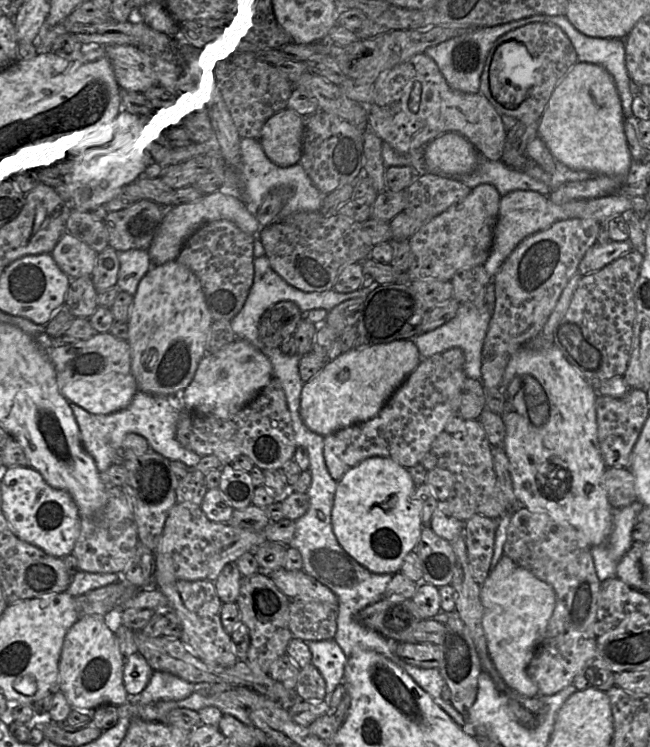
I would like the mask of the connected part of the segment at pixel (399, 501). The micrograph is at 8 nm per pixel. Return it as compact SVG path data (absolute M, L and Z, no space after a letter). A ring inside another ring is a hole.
M379 456L363 460L338 481L331 513L333 532L344 551L370 572L400 572L406 555L415 550L423 528L416 488L407 468L392 459Z

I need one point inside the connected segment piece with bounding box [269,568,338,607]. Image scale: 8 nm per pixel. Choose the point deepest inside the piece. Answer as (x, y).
(297, 584)

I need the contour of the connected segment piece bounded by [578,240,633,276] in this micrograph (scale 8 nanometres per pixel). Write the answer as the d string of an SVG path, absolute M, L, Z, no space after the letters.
M611 240L604 245L596 243L579 263L578 274L585 276L598 271L632 250L633 246L630 240L621 242Z

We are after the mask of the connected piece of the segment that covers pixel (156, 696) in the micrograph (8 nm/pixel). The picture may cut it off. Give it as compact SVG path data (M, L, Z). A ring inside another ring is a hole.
M154 671L147 686L140 693L139 704L182 700L195 690L196 685L193 683L182 680L169 672Z

